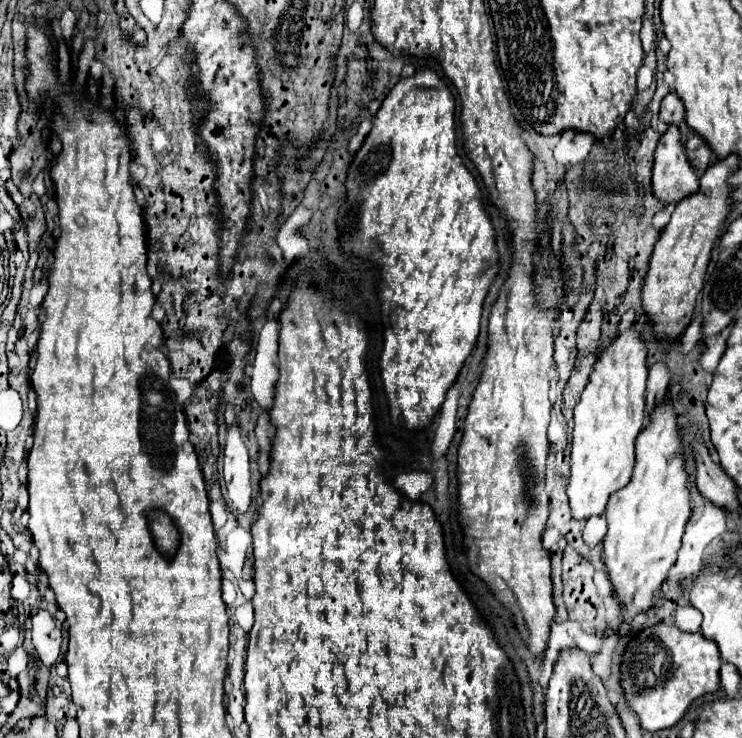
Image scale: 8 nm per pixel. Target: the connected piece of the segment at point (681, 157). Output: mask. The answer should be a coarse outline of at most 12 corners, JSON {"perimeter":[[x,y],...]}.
{"perimeter":[[670,125],[656,147],[652,191],[672,203],[696,189],[682,133]]}

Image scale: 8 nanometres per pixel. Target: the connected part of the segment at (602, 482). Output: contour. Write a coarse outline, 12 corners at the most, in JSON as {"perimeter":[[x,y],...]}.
{"perimeter":[[630,325],[574,407],[574,519],[628,485],[648,349]]}

